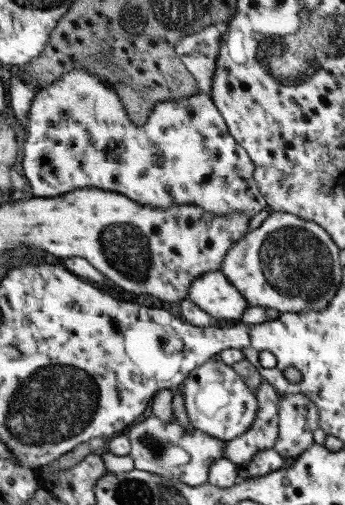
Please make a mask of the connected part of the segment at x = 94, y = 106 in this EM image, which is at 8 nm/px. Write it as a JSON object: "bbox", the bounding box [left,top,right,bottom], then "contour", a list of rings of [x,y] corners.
{"bbox":[22,25,269,219],"contour":[[[211,25],[179,40],[175,50],[177,55],[182,58],[182,62],[185,67],[187,67],[188,72],[195,78],[198,91],[183,99],[171,98],[167,99],[167,101],[155,103],[155,107],[151,109],[151,115],[149,115],[145,126],[135,126],[131,120],[127,120],[127,109],[123,107],[123,102],[119,99],[119,95],[114,89],[113,82],[109,82],[109,79],[103,81],[103,78],[97,77],[97,75],[91,73],[89,69],[79,69],[75,72],[69,72],[61,76],[51,85],[46,85],[39,89],[36,92],[37,96],[35,96],[33,104],[31,104],[31,112],[29,112],[27,127],[24,128],[24,132],[28,133],[26,133],[27,140],[23,144],[22,167],[25,178],[29,181],[29,186],[31,186],[32,196],[49,198],[59,196],[62,193],[71,192],[75,189],[93,187],[102,188],[106,191],[111,190],[113,192],[118,192],[134,200],[137,204],[150,206],[151,208],[162,208],[163,210],[171,208],[171,206],[175,204],[194,204],[213,216],[223,216],[224,214],[231,214],[232,212],[244,212],[247,216],[250,216],[251,219],[255,214],[259,214],[261,210],[268,210],[269,206],[267,201],[263,198],[254,180],[255,165],[250,155],[240,144],[237,144],[236,139],[231,136],[231,133],[228,131],[228,126],[224,122],[219,110],[215,107],[215,104],[213,104],[211,98],[213,75],[215,75],[215,61],[217,61],[217,57],[219,57],[219,45],[221,45],[223,33],[223,26]]]}

